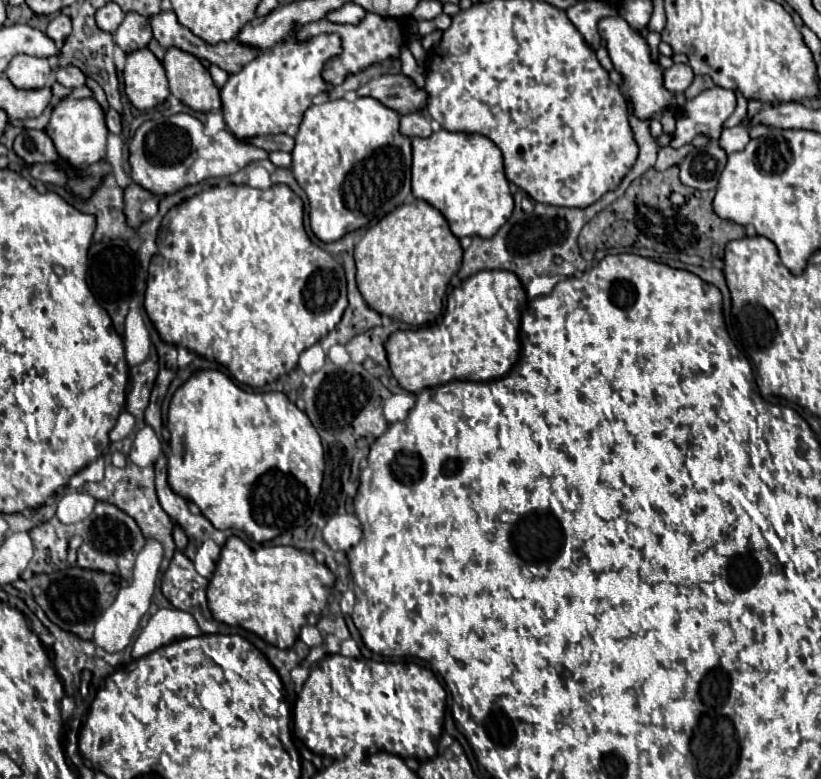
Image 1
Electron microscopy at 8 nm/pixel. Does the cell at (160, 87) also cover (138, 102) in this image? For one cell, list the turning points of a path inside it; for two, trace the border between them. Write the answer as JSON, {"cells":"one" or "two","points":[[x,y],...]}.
{"cells":"one","points":[[148,94]]}

